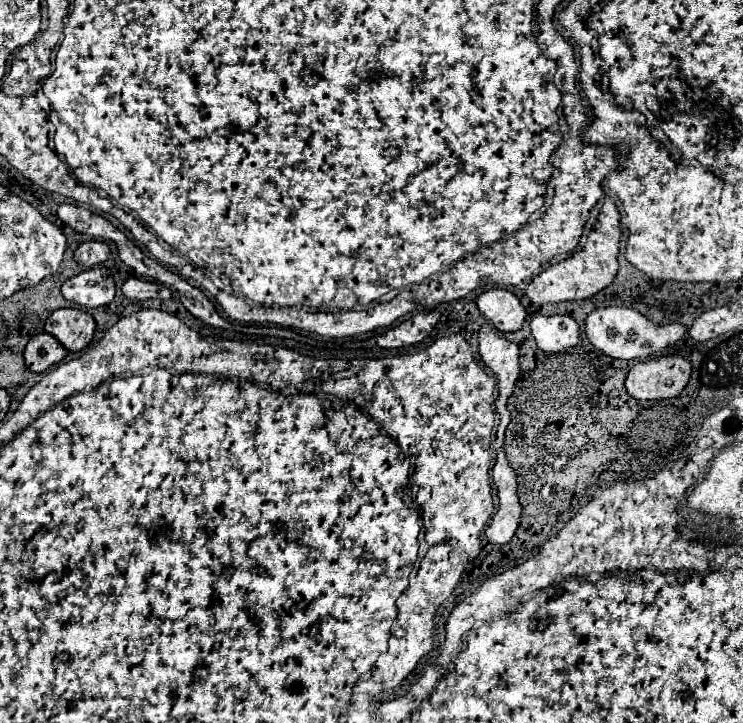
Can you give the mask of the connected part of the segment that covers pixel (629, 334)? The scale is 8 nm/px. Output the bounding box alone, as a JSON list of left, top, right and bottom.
[586,306,687,360]

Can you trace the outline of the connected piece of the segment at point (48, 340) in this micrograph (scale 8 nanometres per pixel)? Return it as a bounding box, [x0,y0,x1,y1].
[24,334,68,372]

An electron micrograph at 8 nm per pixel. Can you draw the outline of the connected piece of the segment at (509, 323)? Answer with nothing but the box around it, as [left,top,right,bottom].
[476,288,528,332]

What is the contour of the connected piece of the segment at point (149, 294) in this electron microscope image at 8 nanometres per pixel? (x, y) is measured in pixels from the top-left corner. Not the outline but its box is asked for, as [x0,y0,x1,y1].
[122,276,160,300]

